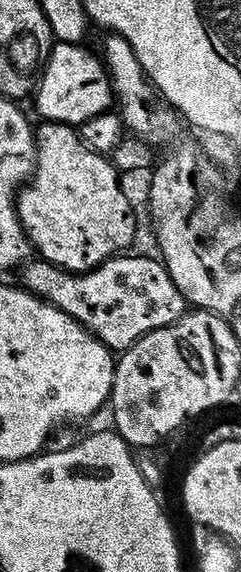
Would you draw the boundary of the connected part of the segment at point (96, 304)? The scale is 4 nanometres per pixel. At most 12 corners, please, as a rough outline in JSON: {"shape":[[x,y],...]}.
{"shape":[[159,259],[23,265],[27,291],[123,350],[186,311]]}

